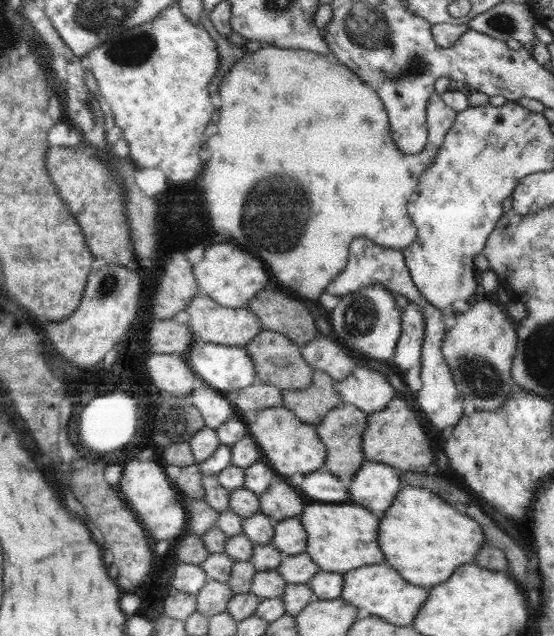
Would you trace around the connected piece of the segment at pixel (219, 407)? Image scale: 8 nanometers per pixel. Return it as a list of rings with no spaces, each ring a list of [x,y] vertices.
[[[201,382],[201,387],[193,388],[193,393],[189,398],[201,412],[207,427],[217,429],[231,417],[237,415],[235,407],[225,396],[225,393],[215,390],[205,383]]]

